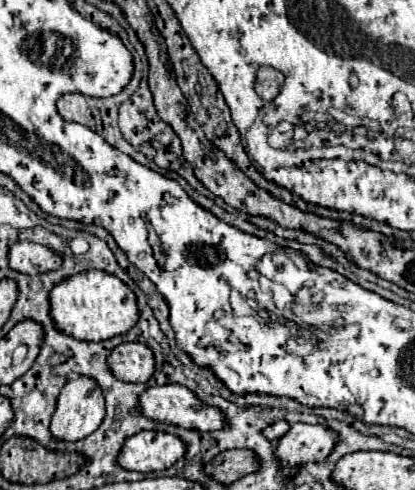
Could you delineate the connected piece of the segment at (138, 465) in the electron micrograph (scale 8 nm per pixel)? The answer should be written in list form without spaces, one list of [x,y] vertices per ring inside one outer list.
[[[141,431],[123,443],[117,463],[121,463],[121,467],[127,471],[163,471],[179,461],[185,455],[185,449],[185,443],[175,435],[161,431]]]

